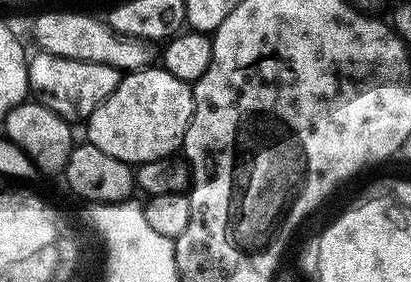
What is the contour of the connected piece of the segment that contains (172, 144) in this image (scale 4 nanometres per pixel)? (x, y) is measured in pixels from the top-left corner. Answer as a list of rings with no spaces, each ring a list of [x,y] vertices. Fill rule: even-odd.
[[[148,66],[140,72],[128,72],[116,84],[113,94],[86,121],[86,139],[98,146],[105,154],[127,164],[138,166],[151,160],[162,160],[170,157],[170,152],[178,153],[183,143],[183,136],[191,121],[195,109],[195,97],[192,85],[181,78],[173,78],[162,66]]]

